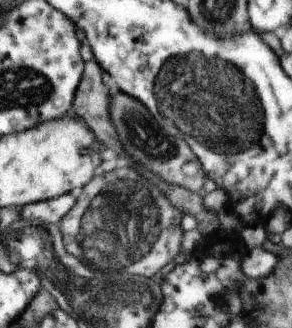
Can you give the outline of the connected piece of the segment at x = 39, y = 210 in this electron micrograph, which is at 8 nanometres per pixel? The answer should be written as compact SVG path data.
M67 192L60 197L22 207L21 217L30 220L40 219L43 226L58 223L63 215L75 205L75 201L76 192Z

